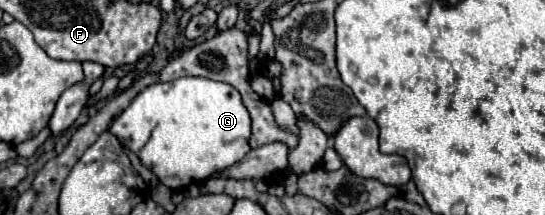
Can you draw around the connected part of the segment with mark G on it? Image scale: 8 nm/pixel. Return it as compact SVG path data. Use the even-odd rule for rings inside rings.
M181 77L171 83L149 85L115 117L109 131L117 135L125 147L137 153L141 163L173 191L183 191L191 183L231 167L251 149L251 119L247 107L241 103L239 91L229 83L201 77ZM145 123L149 123L149 139L143 145L137 145L135 133L147 135L147 131L135 129L135 125Z

